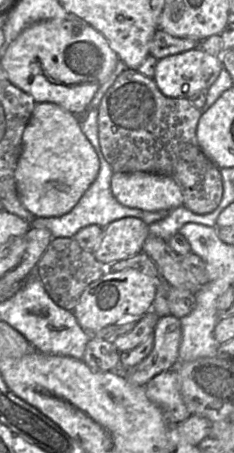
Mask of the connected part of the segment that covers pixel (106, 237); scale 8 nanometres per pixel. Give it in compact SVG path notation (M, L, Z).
M125 217L113 221L103 229L93 254L107 269L117 261L143 252L143 244L149 234L149 225L139 218Z

